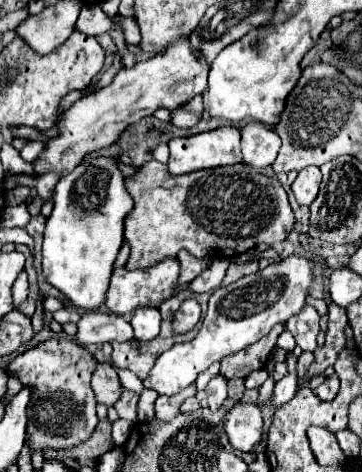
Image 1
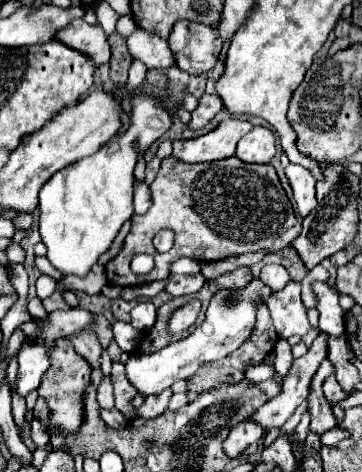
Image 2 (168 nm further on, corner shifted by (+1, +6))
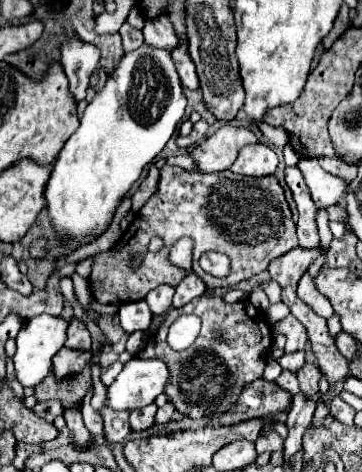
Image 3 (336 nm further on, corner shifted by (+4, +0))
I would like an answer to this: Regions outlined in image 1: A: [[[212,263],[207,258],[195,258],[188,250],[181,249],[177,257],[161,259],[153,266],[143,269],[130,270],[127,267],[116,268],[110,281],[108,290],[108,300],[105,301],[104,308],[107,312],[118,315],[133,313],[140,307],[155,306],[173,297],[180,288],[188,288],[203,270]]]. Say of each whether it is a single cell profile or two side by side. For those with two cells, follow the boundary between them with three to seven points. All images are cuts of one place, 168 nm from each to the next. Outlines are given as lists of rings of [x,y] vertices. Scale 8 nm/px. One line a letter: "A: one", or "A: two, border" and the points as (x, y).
A: two, border (176, 257), (180, 265), (179, 285), (181, 287)

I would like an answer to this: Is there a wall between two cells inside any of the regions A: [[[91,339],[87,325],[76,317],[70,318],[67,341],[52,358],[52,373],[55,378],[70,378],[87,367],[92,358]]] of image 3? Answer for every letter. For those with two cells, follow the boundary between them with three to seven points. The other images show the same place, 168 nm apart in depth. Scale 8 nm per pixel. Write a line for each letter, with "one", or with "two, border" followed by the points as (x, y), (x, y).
A: two, border (64, 347), (78, 349), (91, 351)

